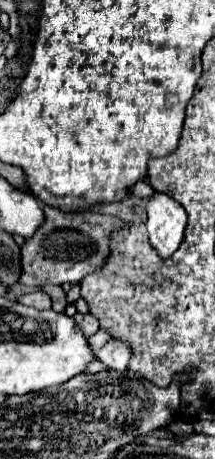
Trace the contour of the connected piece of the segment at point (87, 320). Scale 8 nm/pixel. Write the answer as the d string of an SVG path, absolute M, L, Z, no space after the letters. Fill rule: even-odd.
M76 313L76 315L74 315L74 321L76 321L76 323L82 327L82 331L84 331L84 335L86 335L86 337L94 335L94 333L100 329L98 319L96 319L94 315L90 315L90 313L86 313L86 315Z

